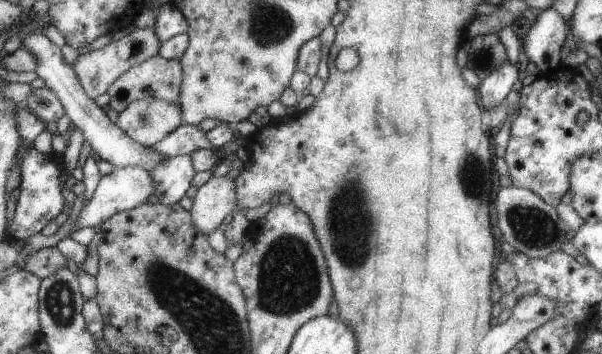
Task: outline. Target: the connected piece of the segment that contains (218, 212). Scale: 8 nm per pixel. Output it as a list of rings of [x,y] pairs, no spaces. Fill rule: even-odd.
[[[225,175],[211,176],[201,187],[196,188],[188,213],[198,232],[207,236],[221,227],[223,218],[237,208],[235,190],[233,180]]]

